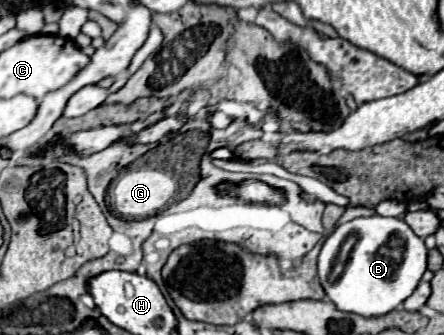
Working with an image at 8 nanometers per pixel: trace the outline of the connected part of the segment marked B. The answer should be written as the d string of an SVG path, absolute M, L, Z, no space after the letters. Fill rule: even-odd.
M370 216L370 218L356 218L346 224L340 224L324 242L320 256L318 256L318 276L322 282L324 292L328 298L336 304L342 312L356 312L362 316L382 316L390 310L396 310L418 286L422 280L422 274L426 272L426 246L424 242L412 232L412 228L402 218L382 218L382 216ZM348 234L356 236L356 242L348 256L340 258L340 248Z

